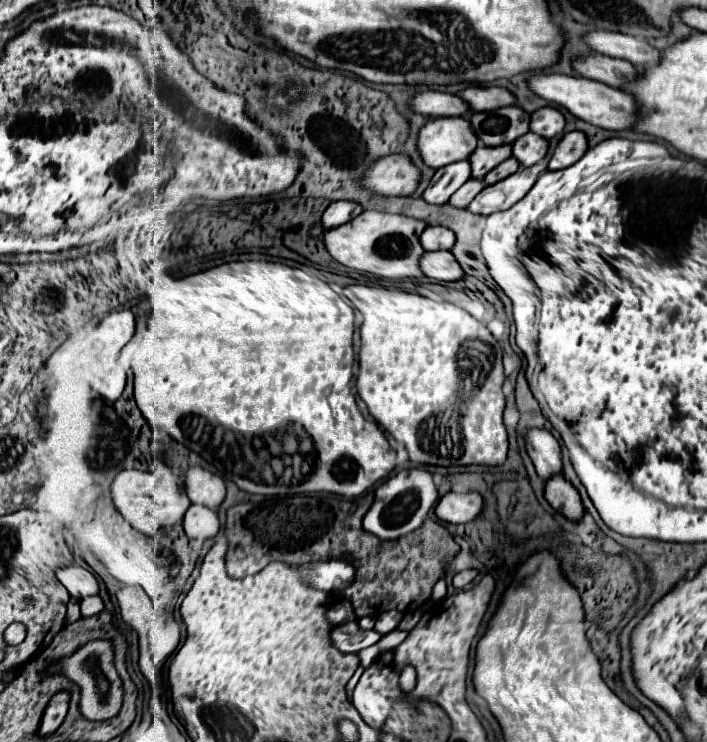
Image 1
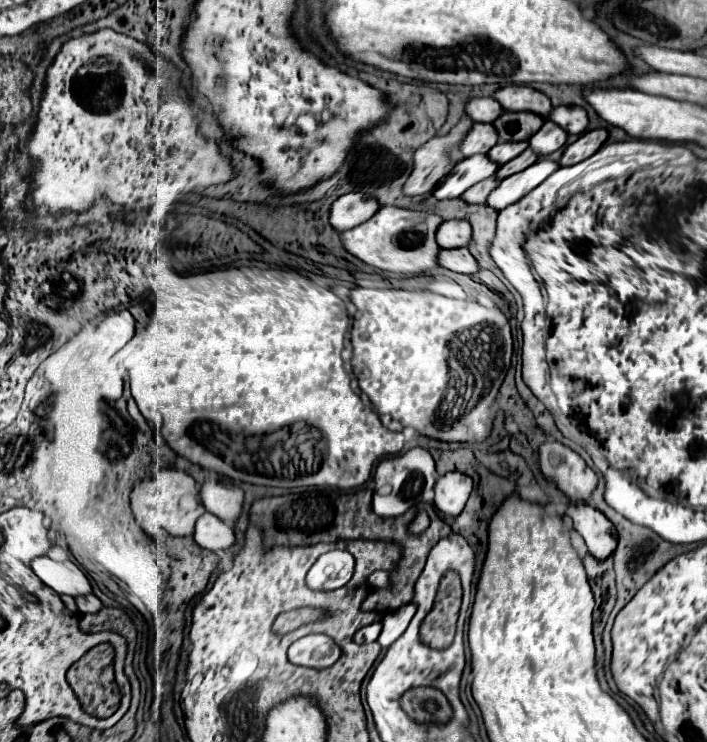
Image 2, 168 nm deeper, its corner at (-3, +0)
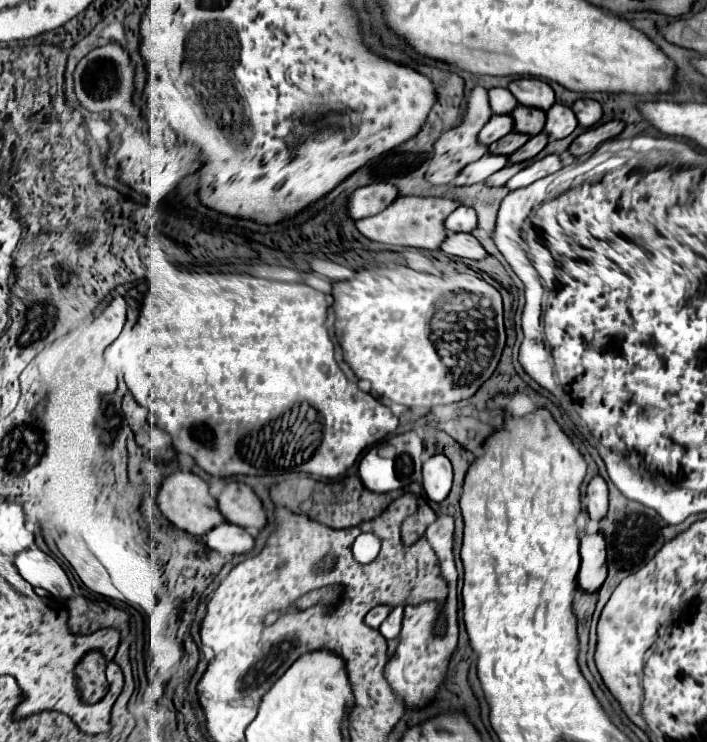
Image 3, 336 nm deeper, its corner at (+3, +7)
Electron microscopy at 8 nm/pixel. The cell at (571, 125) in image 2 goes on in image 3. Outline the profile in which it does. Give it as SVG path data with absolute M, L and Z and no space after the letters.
M580 98L572 104L572 112L576 114L576 120L582 128L590 128L594 126L600 118L602 118L602 108L596 100L590 98Z

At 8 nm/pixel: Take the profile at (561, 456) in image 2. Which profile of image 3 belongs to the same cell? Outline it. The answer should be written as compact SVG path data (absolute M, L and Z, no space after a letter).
M594 476L586 488L586 510L594 522L602 520L608 510L608 488L602 476Z

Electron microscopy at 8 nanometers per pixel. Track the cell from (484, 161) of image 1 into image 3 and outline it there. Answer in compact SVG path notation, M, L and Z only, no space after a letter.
M510 132L510 134L502 136L500 140L496 140L494 144L490 144L488 150L490 150L490 154L504 154L504 156L508 156L508 154L516 152L524 142L528 142L528 138L530 138L528 134Z

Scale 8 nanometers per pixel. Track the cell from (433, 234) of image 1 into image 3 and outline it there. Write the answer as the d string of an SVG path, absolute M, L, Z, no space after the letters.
M460 206L446 218L444 228L448 232L472 232L472 228L476 228L476 212L468 206Z

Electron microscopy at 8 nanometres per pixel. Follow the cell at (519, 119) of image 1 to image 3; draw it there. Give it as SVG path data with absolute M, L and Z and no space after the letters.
M516 106L516 110L512 110L510 116L514 120L514 130L516 132L536 136L544 128L544 116L546 116L546 112L540 112L540 108Z

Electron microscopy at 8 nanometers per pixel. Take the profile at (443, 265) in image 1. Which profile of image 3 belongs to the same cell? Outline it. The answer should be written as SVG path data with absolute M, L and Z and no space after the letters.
M448 234L448 238L442 242L440 250L448 256L470 258L470 260L482 260L488 256L472 234Z

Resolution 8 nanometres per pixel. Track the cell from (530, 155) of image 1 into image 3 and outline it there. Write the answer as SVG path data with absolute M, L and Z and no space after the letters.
M554 104L548 112L546 112L546 124L544 124L544 132L550 138L566 138L574 128L578 126L574 112L568 106L562 104Z

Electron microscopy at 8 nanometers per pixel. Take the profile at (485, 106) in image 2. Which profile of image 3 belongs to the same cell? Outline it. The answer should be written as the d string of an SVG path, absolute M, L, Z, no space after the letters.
M490 88L488 100L490 100L490 108L494 114L510 114L518 106L516 98L510 96L506 88Z

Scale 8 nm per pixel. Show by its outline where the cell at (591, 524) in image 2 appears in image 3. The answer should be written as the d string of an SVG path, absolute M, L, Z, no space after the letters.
M584 532L580 536L580 556L582 568L578 574L578 584L586 592L600 590L606 578L606 540L604 534L598 532Z

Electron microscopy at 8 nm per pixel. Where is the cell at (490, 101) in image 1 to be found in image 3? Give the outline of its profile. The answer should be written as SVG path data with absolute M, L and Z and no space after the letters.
M520 78L508 84L508 90L522 106L532 106L540 110L548 110L554 104L554 90L538 78Z

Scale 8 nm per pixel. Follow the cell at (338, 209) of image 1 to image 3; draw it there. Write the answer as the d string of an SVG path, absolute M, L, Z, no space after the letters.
M370 184L354 190L346 200L346 212L352 220L360 220L382 212L398 196L390 184Z

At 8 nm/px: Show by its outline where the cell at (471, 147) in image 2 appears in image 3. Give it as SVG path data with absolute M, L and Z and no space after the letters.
M504 114L504 116L492 116L482 126L482 130L478 132L478 142L484 144L484 146L490 146L492 142L500 140L508 132L512 132L512 118L508 114Z

